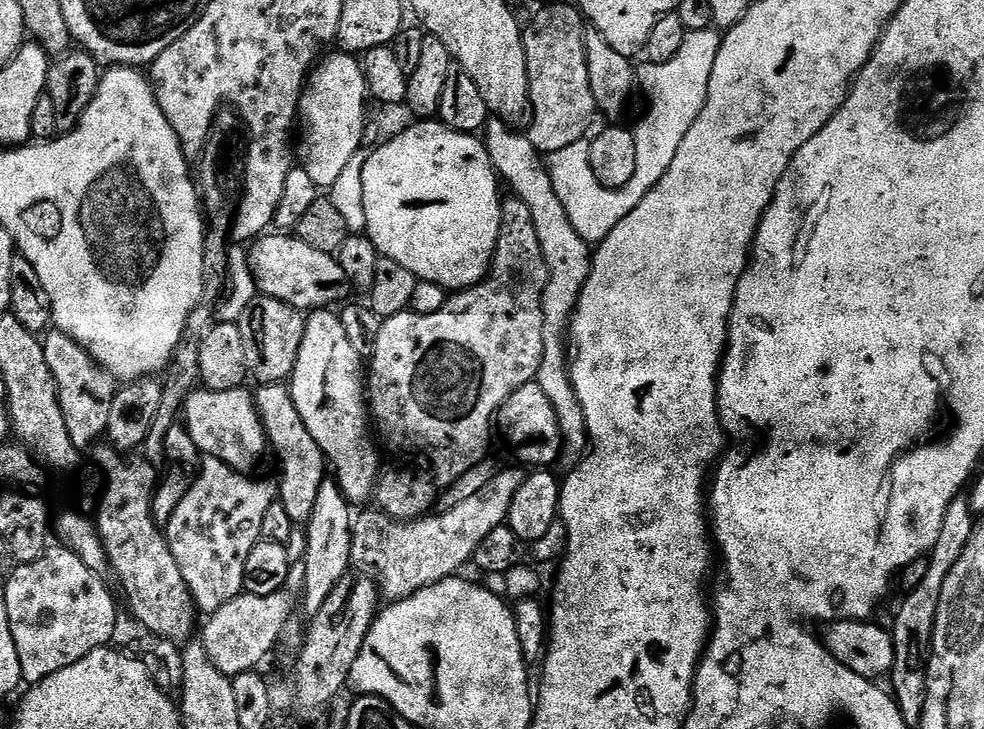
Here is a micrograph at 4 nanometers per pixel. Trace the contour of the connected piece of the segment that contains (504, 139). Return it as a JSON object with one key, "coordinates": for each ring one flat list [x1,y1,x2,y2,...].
{"coordinates":[[499,118,489,119,486,125,486,143,497,177,507,187,509,184,511,191,522,202,526,202,526,206,530,206,532,221,538,230,538,240,548,267,548,285,544,295,544,357,538,382,542,390,546,390,546,398,550,398,550,406,554,406,558,414,563,447,567,451,569,448,572,452,583,453,589,447,588,431,582,406,574,394,572,377,568,375,566,333,592,269,593,253,590,245,578,234,578,230,574,230,564,209,564,202,552,185,552,172,544,165,545,157,533,146,527,134,523,131,515,132,512,128,515,127,511,123]]}

